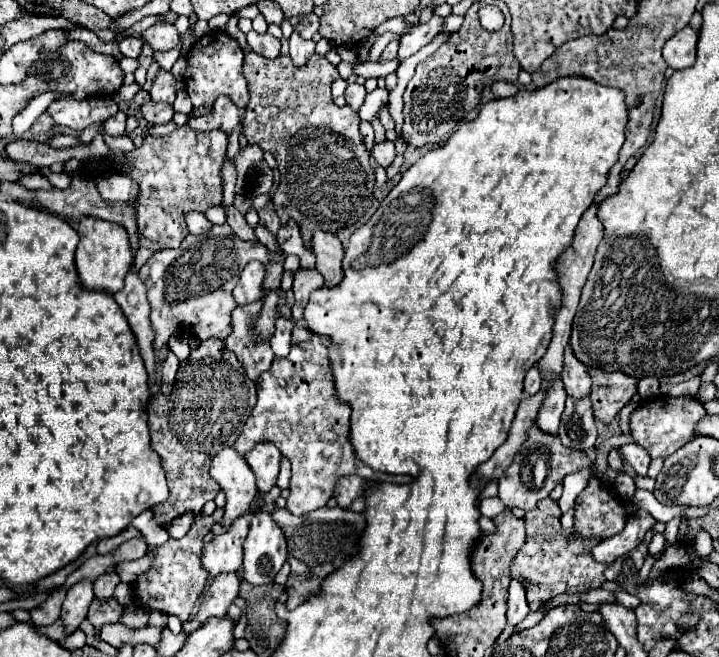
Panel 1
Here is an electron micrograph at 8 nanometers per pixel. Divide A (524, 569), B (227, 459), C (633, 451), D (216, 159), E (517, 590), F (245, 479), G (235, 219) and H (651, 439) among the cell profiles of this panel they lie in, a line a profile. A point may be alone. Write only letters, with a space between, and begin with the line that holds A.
A
B F
C
D
E
G
H

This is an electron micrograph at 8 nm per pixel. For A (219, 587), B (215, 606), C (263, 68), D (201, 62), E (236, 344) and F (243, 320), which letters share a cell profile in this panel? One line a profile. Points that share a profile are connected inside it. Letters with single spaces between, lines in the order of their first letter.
A B
C
D
E F

